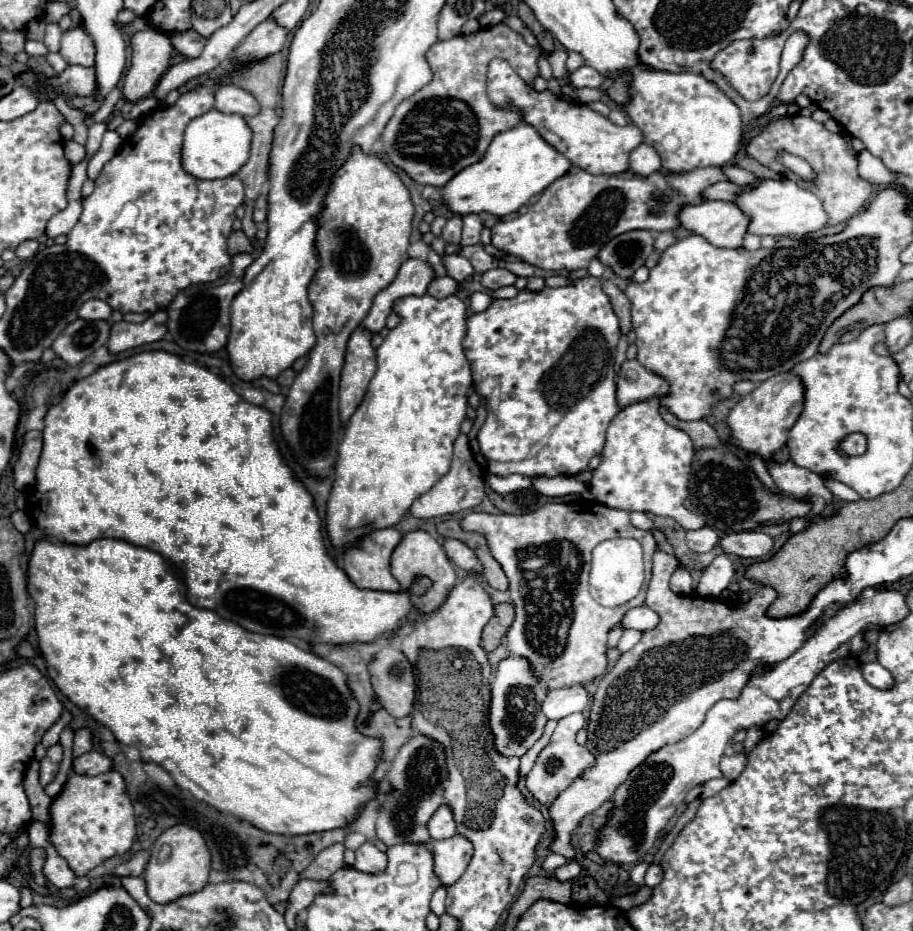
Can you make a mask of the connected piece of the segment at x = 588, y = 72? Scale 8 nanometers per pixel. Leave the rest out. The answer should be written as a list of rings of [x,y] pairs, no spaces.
[[[582,65],[580,69],[576,69],[576,71],[570,73],[570,87],[572,87],[572,89],[600,87],[602,81],[604,81],[604,77],[602,77],[596,69],[592,69],[592,67],[588,67],[588,65]]]

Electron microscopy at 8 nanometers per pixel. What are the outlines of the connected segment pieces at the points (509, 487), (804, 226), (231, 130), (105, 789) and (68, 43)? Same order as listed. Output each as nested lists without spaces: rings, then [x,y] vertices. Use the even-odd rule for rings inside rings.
[[[488,473],[486,481],[500,495],[506,495],[506,493],[512,493],[512,491],[518,491],[518,489],[528,489],[532,485],[532,481],[526,475],[518,475],[518,473],[506,475],[506,477],[498,477],[498,475]]]
[[[756,177],[752,185],[740,189],[734,197],[734,205],[748,217],[748,233],[772,235],[772,237],[804,237],[826,225],[828,217],[820,205],[820,199],[808,189],[798,187],[788,179],[762,179]]]
[[[216,109],[192,119],[184,131],[182,169],[196,179],[224,179],[240,171],[250,153],[252,131],[244,117],[220,113]]]
[[[70,771],[64,789],[50,805],[50,815],[50,841],[76,875],[86,875],[104,859],[126,853],[136,837],[134,809],[124,793],[124,779],[116,771],[96,777],[84,777]]]
[[[70,29],[62,35],[60,41],[60,55],[68,65],[82,65],[82,67],[92,67],[94,65],[94,41],[92,37],[82,29]]]

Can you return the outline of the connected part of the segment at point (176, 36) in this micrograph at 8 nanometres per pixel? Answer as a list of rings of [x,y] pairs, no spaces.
[[[186,29],[186,31],[174,31],[174,33],[168,33],[168,39],[170,43],[174,45],[174,49],[178,53],[182,53],[184,57],[200,57],[204,45],[206,45],[206,39],[200,37],[194,29]]]

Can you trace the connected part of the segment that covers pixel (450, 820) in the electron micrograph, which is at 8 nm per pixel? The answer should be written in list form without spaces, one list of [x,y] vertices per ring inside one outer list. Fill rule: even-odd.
[[[446,803],[440,805],[438,811],[432,815],[432,819],[428,821],[428,831],[430,831],[432,839],[446,839],[456,833],[454,813]]]

